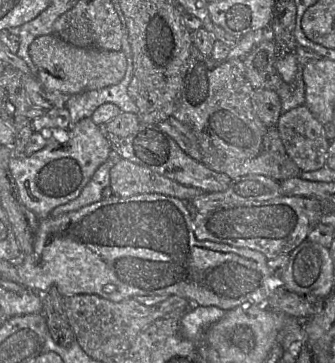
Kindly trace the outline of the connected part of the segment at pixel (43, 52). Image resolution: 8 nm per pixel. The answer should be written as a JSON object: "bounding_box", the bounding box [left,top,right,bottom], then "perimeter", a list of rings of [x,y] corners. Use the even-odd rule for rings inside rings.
{"bounding_box":[29,36,127,95],"perimeter":[[[58,36],[37,37],[29,47],[37,67],[37,79],[46,91],[73,95],[116,85],[127,71],[127,58],[122,51],[100,51],[73,46]]]}

